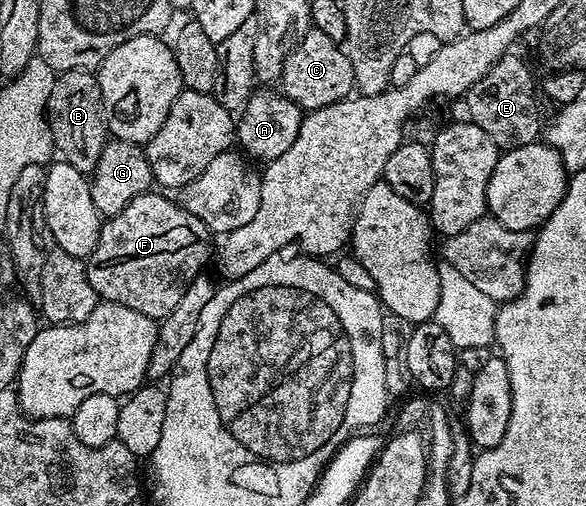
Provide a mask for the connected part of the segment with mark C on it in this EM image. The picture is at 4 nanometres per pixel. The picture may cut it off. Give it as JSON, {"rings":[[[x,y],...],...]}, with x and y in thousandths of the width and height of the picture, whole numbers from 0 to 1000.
{"rings":[[[538,55],[526,57],[514,71],[512,85],[498,97],[495,111],[488,111],[478,162],[483,188],[505,202],[519,221],[582,202],[602,184],[608,166],[604,134],[585,89],[563,79],[556,63]]]}

